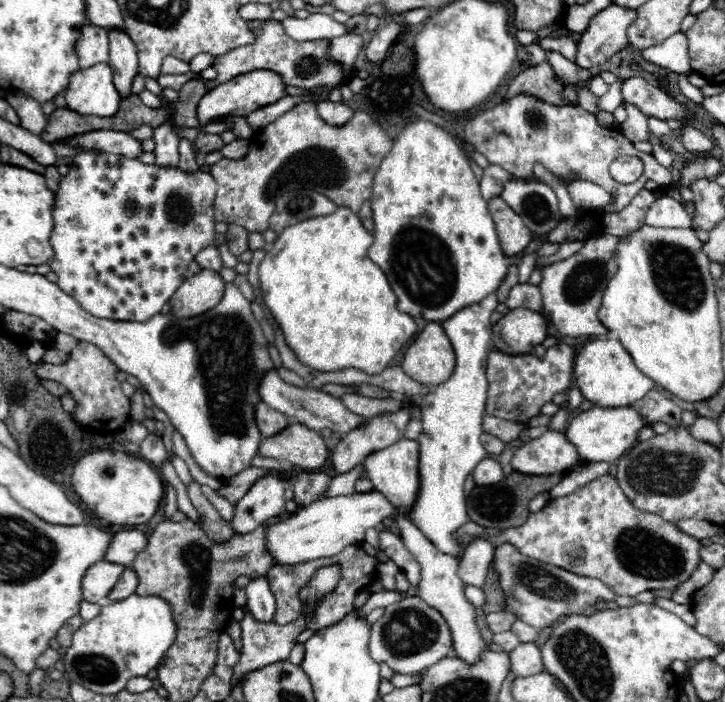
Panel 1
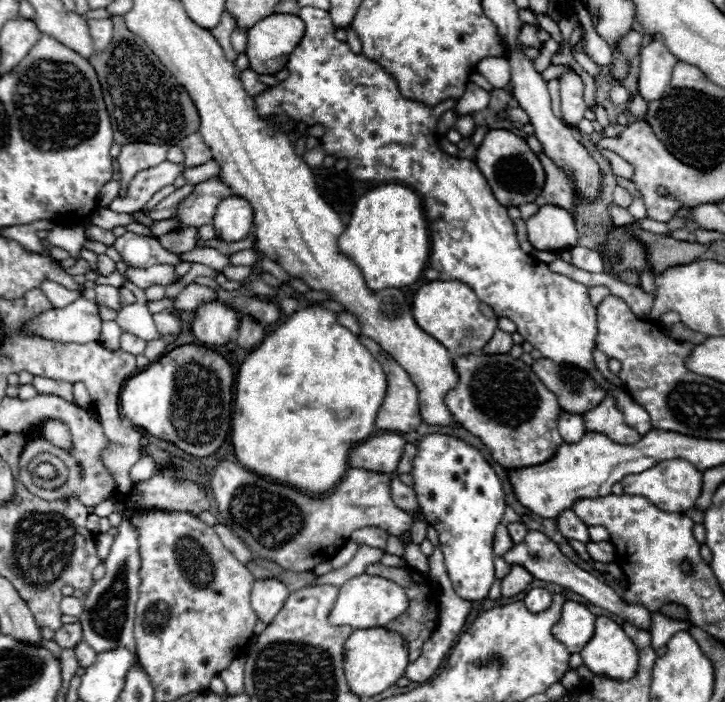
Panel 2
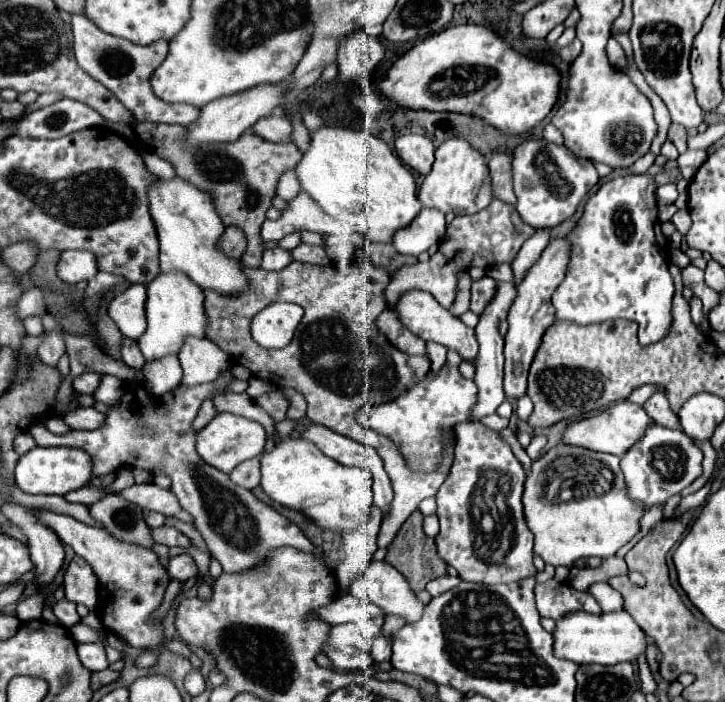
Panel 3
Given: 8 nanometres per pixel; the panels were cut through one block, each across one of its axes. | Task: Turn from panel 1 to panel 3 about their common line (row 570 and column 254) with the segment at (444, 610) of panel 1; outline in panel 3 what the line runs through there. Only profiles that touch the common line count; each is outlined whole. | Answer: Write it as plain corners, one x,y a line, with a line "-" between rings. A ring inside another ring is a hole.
228,412
216,414
216,418
196,434
196,452
200,454
200,458
206,464
226,474
230,474
244,460
260,456
264,452
264,446
266,446
266,432
258,422

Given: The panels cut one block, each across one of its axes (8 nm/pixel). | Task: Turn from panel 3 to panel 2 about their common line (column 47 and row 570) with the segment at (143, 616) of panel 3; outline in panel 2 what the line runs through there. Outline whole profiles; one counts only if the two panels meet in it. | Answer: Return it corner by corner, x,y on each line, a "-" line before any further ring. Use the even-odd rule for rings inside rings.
512,566
512,568
510,568
510,574
508,574
506,578
502,578
502,582
500,582
502,596
504,596
504,598
516,596
516,594
522,592
530,582
532,582
532,574
528,574
528,572
522,570
520,566

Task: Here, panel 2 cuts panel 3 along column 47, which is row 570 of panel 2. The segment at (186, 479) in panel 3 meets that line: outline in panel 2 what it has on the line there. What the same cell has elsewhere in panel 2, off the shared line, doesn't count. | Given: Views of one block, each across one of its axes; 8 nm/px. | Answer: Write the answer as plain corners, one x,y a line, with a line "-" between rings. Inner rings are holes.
428,528
426,538
434,542
434,552
432,552
432,556
428,556
428,564
430,564
430,578
434,578
434,580
440,584
440,590
442,590
442,594
440,594
440,598
438,598
438,602
440,602
440,614
438,614
438,628
436,628
434,634
428,638
428,642
424,642
424,646
422,646
422,656
418,658
418,662
410,662
410,664
408,664
406,678
408,678
410,682
426,682
426,680
430,680
430,678
438,672
438,668
442,666
442,662
444,662
448,650
450,650
450,648
454,646
454,642
458,640
458,636
460,636
460,632
462,632
462,626
466,624
466,616
468,616
468,612
470,612
470,606
472,606
470,602
462,600
462,598
454,592
454,588
452,588
452,584
450,584
450,578
448,578
448,572
446,572
446,566
444,566
444,556
442,556
442,550
438,548
438,532
436,532
434,528

